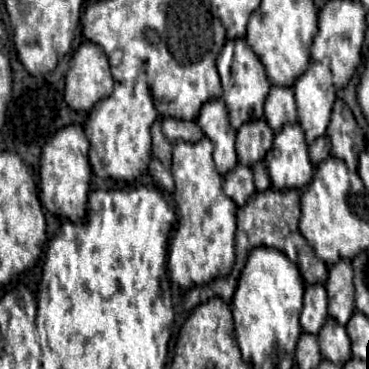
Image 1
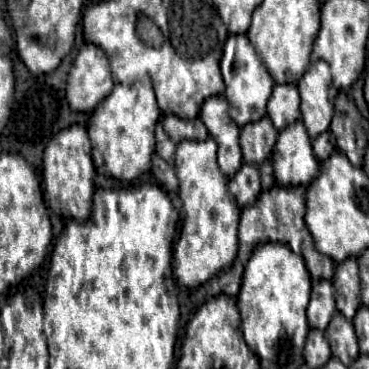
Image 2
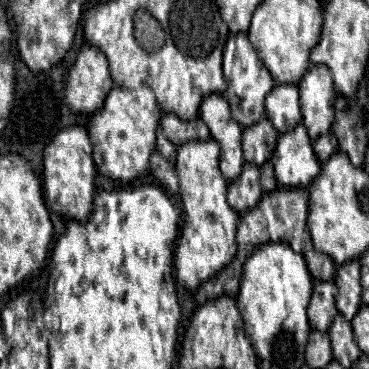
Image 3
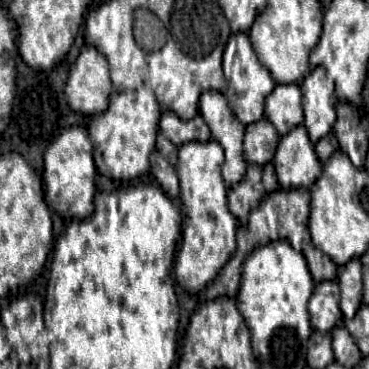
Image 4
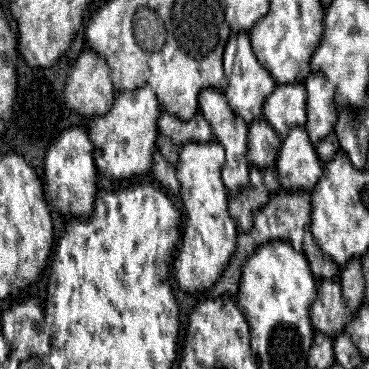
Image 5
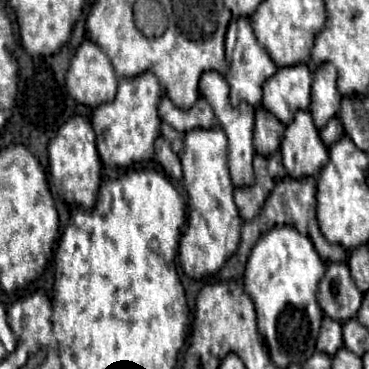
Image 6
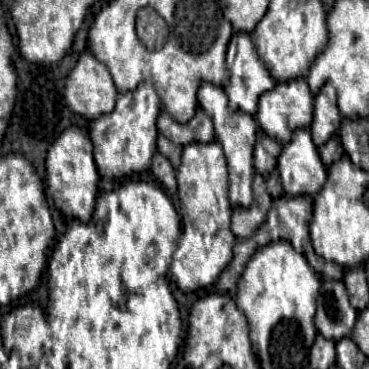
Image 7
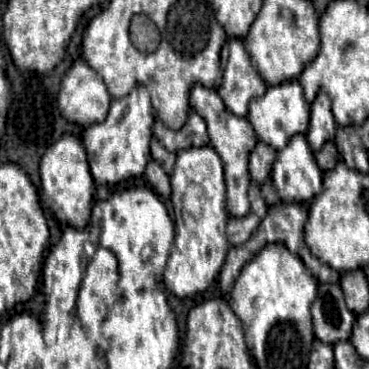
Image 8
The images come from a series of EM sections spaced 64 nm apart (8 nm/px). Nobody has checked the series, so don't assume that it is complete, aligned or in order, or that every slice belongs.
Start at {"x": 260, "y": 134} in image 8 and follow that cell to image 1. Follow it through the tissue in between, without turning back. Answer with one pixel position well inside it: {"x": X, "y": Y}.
{"x": 280, "y": 106}

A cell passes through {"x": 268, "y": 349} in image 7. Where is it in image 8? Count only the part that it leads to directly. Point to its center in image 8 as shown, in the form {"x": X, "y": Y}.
{"x": 273, "y": 296}

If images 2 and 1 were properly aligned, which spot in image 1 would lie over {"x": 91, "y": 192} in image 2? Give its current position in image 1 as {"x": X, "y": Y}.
{"x": 87, "y": 193}

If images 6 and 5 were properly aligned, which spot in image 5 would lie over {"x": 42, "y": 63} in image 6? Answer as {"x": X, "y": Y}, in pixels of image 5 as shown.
{"x": 41, "y": 73}

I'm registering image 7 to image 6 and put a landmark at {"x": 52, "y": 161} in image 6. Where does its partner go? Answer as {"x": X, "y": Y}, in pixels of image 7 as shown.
{"x": 49, "y": 171}

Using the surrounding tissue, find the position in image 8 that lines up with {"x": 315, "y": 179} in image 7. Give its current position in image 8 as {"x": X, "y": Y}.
{"x": 309, "y": 182}

